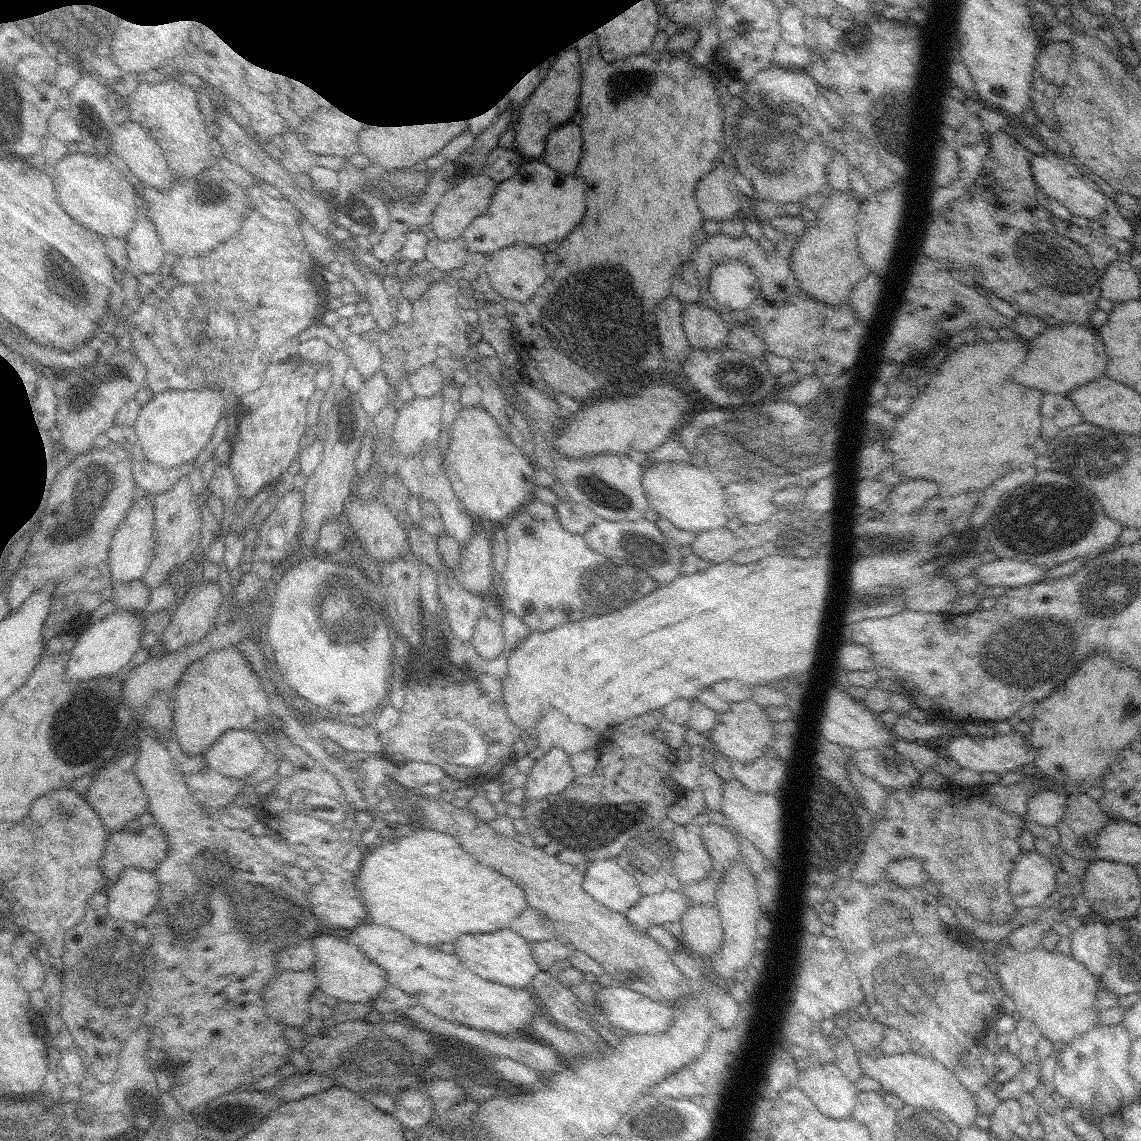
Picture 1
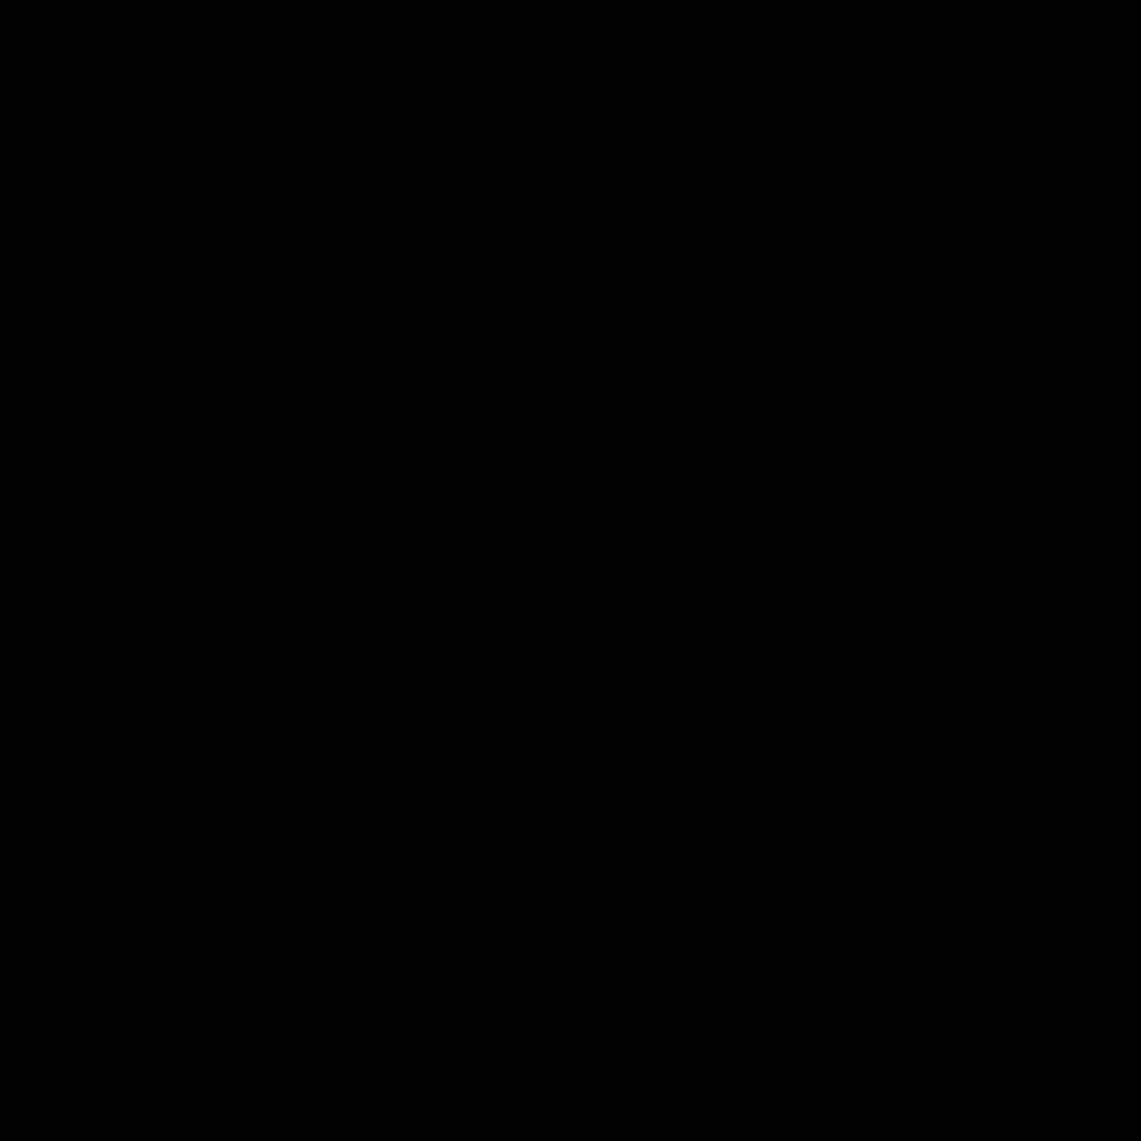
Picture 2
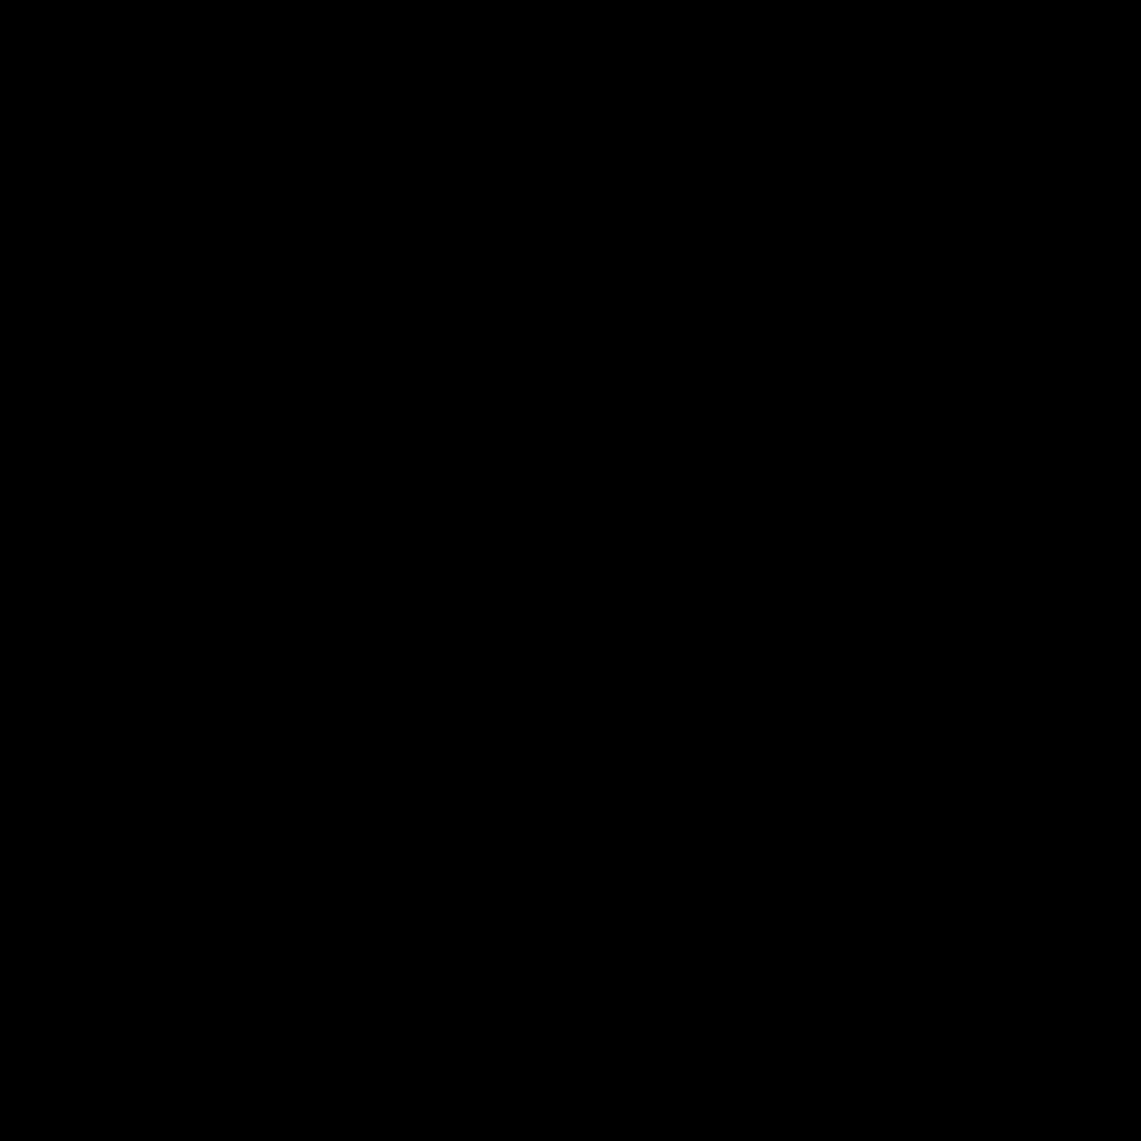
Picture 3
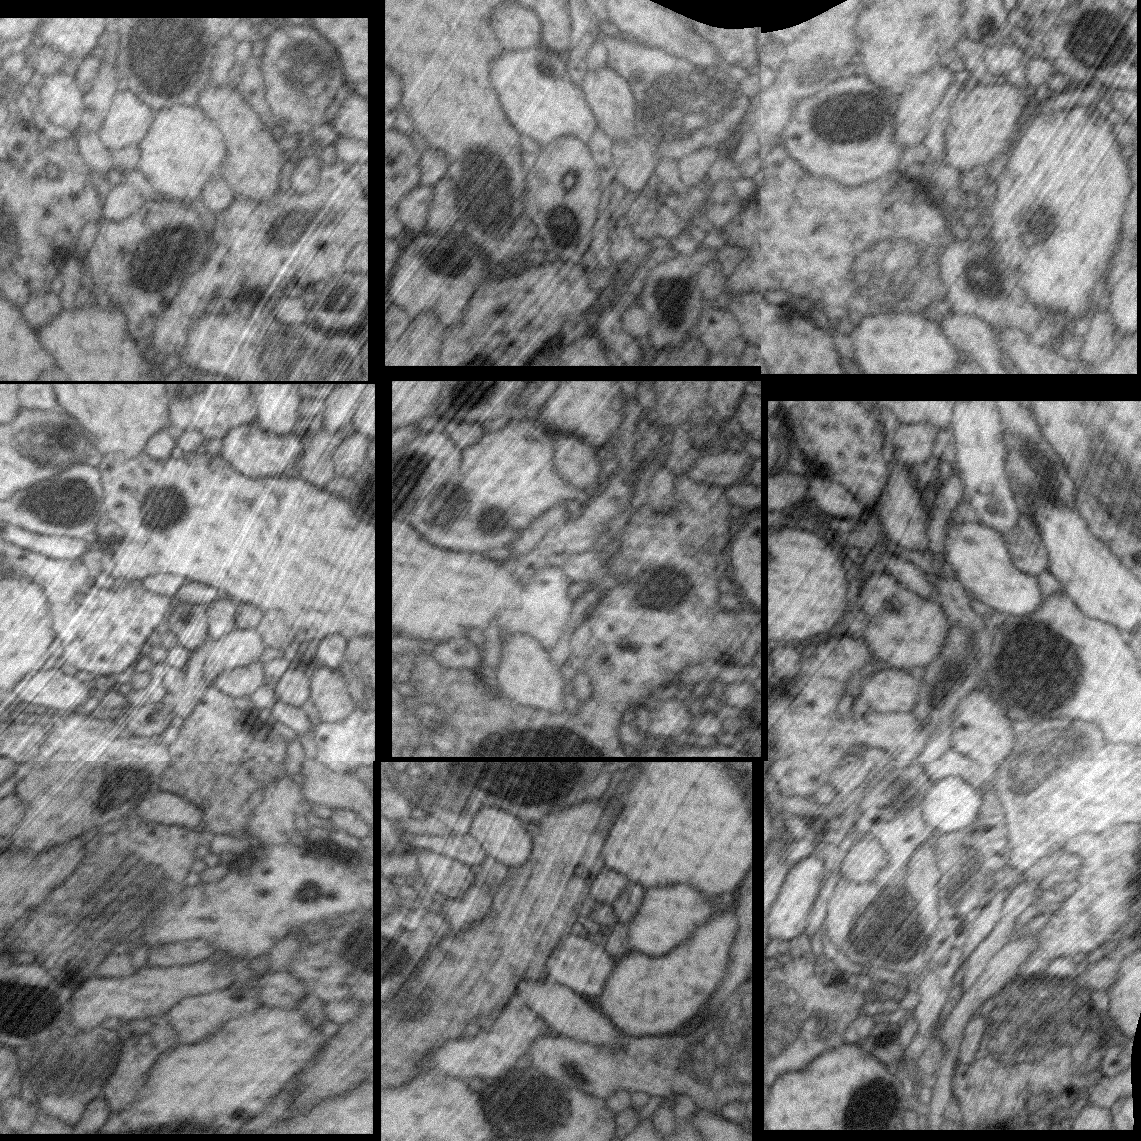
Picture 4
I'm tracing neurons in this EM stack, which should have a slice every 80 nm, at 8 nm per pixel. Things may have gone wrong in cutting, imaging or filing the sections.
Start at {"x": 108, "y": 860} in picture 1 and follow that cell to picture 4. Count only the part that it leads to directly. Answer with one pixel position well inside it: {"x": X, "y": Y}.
{"x": 944, "y": 762}

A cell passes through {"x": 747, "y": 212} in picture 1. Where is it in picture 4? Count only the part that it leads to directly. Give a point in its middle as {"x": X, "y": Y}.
{"x": 358, "y": 120}

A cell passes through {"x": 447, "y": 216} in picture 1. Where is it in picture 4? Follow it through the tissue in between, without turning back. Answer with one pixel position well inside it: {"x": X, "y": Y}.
{"x": 610, "y": 97}

